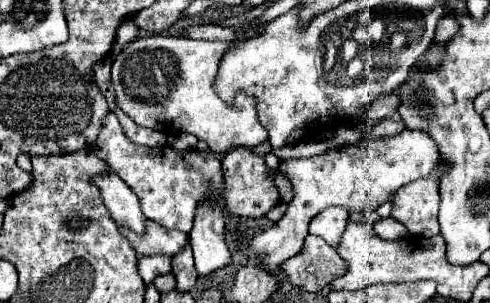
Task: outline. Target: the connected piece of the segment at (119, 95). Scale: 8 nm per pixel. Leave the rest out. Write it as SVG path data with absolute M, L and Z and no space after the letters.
M148 35L126 43L126 47L112 63L112 87L116 95L116 107L120 107L130 119L134 119L142 127L164 131L166 135L192 133L198 139L206 141L212 153L226 153L232 147L256 147L268 141L268 131L258 119L256 99L252 95L240 91L236 93L232 103L226 103L214 91L222 55L226 55L230 47L230 41L194 41L188 37L170 35Z

